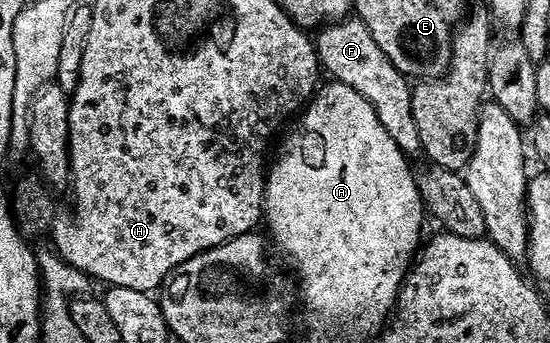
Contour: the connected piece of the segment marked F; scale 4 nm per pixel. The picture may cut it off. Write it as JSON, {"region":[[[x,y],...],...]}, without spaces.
{"region":[[[343,18],[330,22],[317,33],[316,47],[321,67],[331,72],[333,79],[344,86],[352,86],[356,94],[360,94],[376,110],[376,118],[380,118],[380,126],[388,130],[388,138],[396,142],[396,146],[407,156],[414,158],[422,152],[420,133],[416,131],[416,118],[412,118],[412,84],[411,81],[376,46],[372,34],[368,34],[368,26],[357,18]]]}

